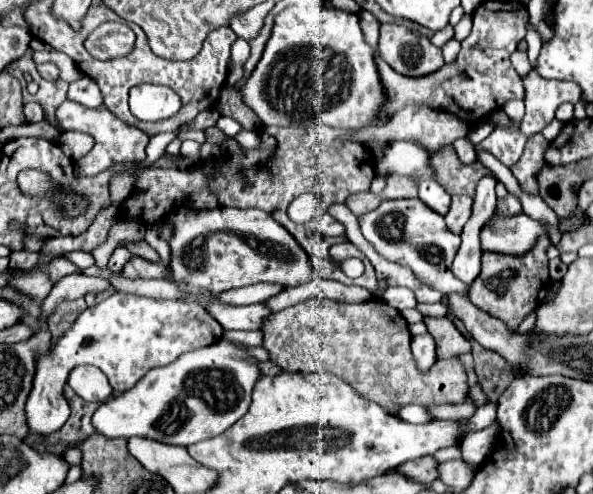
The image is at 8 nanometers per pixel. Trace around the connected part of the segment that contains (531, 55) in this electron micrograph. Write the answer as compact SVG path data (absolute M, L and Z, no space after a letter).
M528 21L525 41L527 42L528 45L527 54L529 61L531 63L532 68L535 69L537 58L542 47L542 40L539 33L535 30L530 21Z

